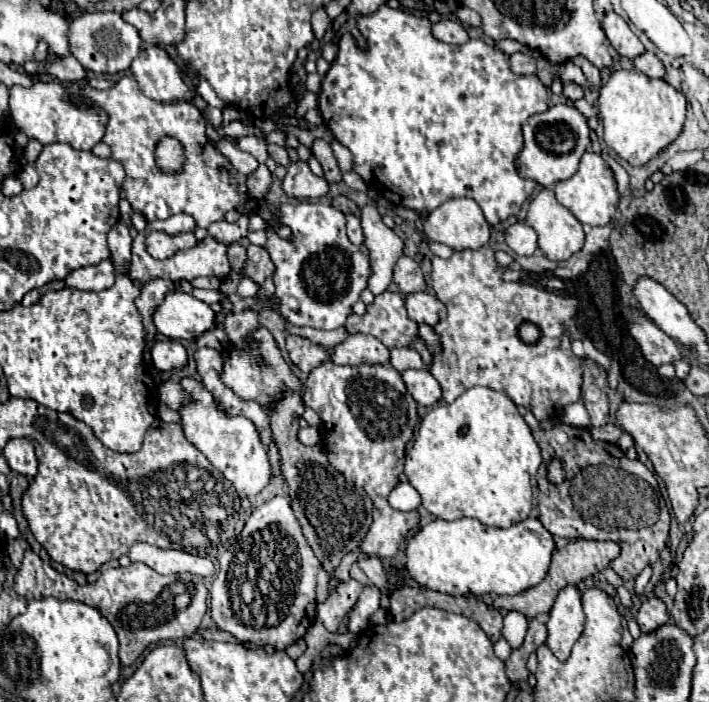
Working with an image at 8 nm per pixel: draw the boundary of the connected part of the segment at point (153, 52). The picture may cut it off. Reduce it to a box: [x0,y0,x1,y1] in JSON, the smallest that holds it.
[130,47,196,103]

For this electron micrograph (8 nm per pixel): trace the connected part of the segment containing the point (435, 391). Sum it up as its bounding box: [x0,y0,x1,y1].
[402,369,442,405]

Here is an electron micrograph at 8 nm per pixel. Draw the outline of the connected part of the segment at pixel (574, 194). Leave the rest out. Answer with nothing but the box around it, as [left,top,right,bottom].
[554,151,620,225]

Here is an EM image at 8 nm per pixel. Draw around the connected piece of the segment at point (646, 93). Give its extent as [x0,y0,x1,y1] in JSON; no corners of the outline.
[598,71,686,167]

